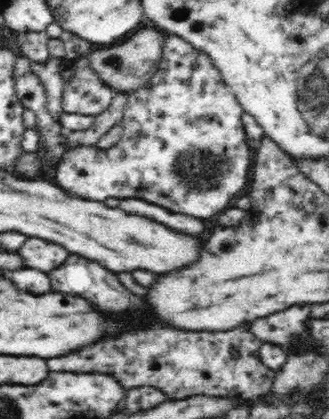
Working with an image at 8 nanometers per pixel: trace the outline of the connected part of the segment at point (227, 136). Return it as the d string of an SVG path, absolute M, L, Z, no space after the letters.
M166 35L161 64L153 78L144 87L130 91L127 95L121 122L124 128L121 140L105 150L97 145L67 149L52 173L57 184L65 192L79 198L97 202L109 197L119 200L145 199L145 202L157 202L157 206L165 206L175 214L187 214L195 218L211 218L231 206L235 194L241 193L249 182L252 147L241 123L244 108L227 88L210 56L177 35Z

